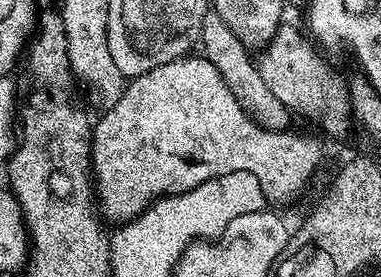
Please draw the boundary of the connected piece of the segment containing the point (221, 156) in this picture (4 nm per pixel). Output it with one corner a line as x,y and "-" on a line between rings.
201,56
177,58
168,64
160,64
160,68
152,68
152,72
144,72
144,76
129,79
125,83
121,94
113,100
110,107
112,107
111,110
99,122
95,121
93,123
90,136
90,169
94,180
96,205
101,217
107,223
125,224
131,222
132,219
143,214
153,202
165,199
166,195
183,194
192,188
196,188
202,182
207,182
209,178
218,178
221,174
227,174
228,172
252,172
252,176
256,176
256,180
260,180
260,188
264,192
267,203
290,202
305,188
306,181
309,180
314,169
318,166
318,161
322,158
322,146
312,135
293,134
293,129
290,128
285,130
265,130
260,124
253,122
240,108
236,96
232,96
232,92
228,92
228,86
224,84
220,72
216,72
213,64

